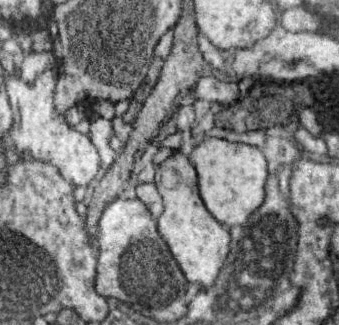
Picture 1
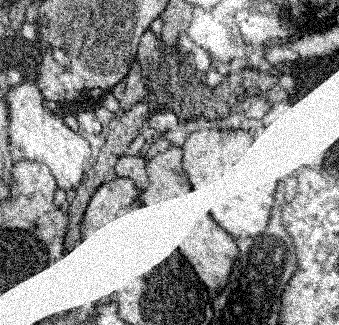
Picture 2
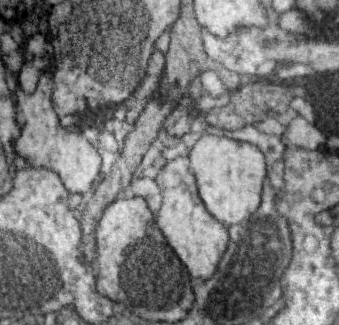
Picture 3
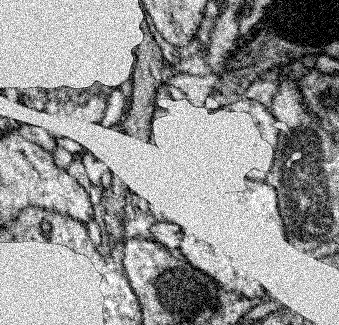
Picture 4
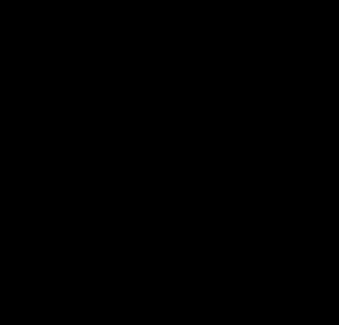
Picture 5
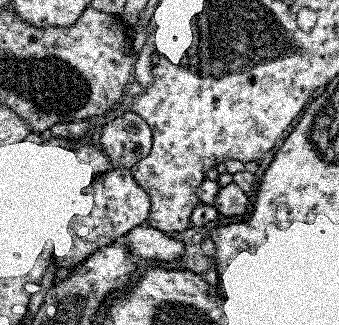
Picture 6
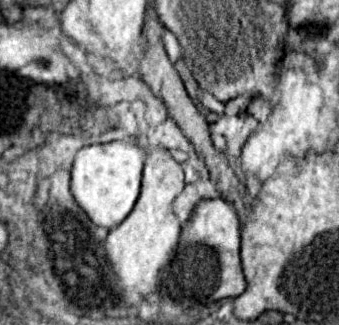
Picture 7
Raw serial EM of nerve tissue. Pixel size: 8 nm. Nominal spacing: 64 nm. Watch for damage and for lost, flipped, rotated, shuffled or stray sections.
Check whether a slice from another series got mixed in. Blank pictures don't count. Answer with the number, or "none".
6

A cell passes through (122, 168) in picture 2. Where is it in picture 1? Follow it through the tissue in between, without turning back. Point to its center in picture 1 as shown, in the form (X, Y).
(148, 193)

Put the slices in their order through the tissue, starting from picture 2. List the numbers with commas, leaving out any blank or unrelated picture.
2, 3, 1, 7, 4

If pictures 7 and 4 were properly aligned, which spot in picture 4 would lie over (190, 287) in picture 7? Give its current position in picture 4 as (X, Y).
(196, 300)

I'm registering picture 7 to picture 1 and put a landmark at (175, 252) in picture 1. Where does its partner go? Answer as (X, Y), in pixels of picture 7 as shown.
(163, 252)

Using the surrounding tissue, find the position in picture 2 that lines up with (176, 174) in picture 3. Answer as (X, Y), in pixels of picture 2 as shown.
(168, 163)

